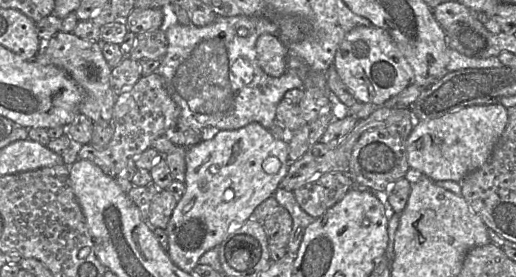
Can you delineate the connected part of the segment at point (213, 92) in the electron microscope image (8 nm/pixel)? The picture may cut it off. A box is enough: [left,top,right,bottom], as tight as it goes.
[154,16,304,131]

